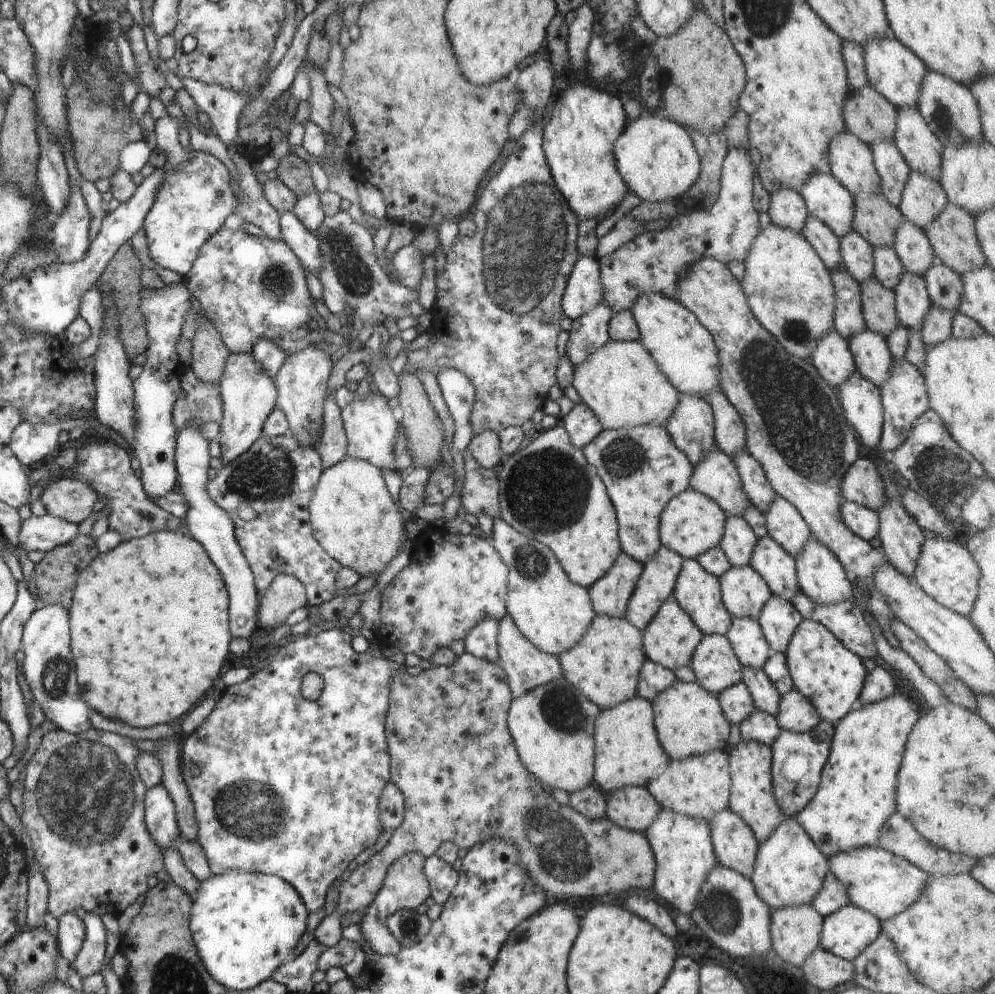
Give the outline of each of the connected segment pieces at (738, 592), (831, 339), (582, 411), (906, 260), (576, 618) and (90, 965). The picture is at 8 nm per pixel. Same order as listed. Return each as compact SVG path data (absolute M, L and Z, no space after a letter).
M751 565L734 567L719 577L722 601L734 617L758 619L772 592Z
M836 330L817 341L810 364L834 389L840 387L856 371L848 340Z
M584 403L573 404L572 410L560 423L568 432L571 444L578 449L586 447L602 430L602 424L594 412Z
M906 218L895 231L892 248L902 267L916 275L923 276L937 260L925 230L920 229Z
M501 519L493 522L490 542L510 570L506 611L518 631L531 644L552 655L559 656L574 647L596 616L589 590L570 581L546 544L523 536Z
M86 913L83 922L86 930L85 940L77 960L70 965L82 978L93 973L102 974L107 948L107 933L101 918L96 914Z

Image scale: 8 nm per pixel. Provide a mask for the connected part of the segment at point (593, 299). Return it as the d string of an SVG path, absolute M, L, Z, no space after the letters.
M580 254L567 281L561 303L563 313L574 321L602 302L603 287L598 259Z

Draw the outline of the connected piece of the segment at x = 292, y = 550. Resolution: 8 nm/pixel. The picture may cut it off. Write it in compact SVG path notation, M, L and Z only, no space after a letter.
M292 432L278 437L261 435L250 449L234 461L224 464L216 478L207 483L210 498L234 522L235 536L253 573L258 595L270 587L277 573L285 573L294 576L305 587L308 607L321 605L337 596L337 577L343 567L316 541L309 516L309 503L323 470L321 457L315 447L300 445Z

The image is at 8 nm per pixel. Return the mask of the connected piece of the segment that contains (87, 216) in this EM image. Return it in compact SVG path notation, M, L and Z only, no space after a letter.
M72 187L68 205L62 215L53 218L51 234L54 252L63 263L82 261L89 250L91 213L79 187Z

